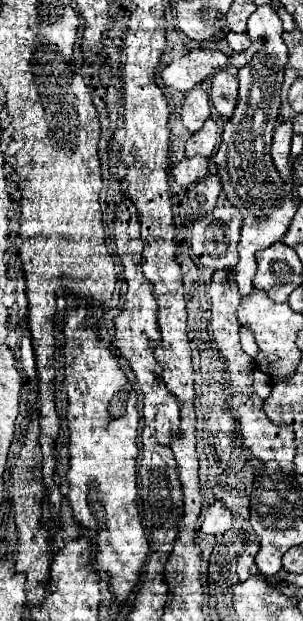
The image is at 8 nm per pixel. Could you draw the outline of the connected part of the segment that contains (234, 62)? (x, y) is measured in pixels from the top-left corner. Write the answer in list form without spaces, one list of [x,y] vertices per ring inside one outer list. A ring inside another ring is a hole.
[[[254,42],[248,50],[234,54],[224,70],[218,70],[210,82],[210,100],[220,116],[230,118],[238,100],[238,70],[250,62],[250,58],[260,50],[260,42]]]

